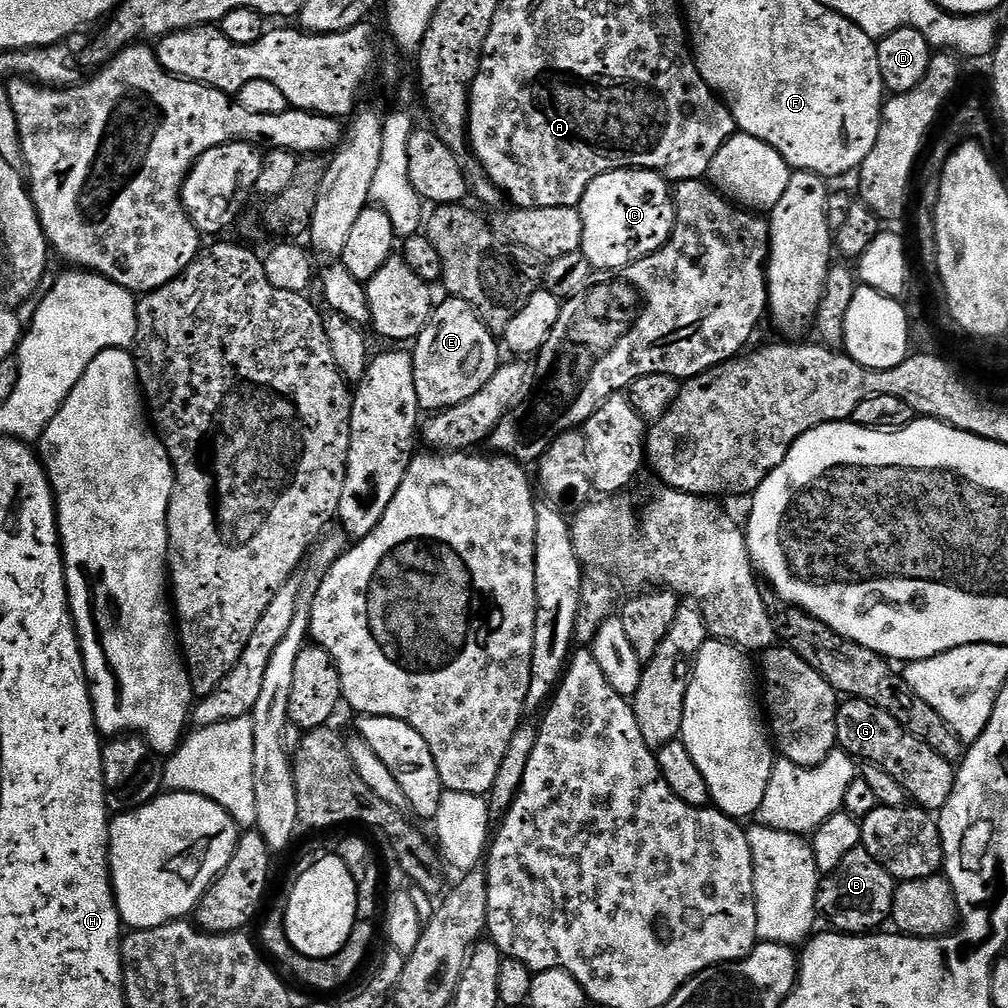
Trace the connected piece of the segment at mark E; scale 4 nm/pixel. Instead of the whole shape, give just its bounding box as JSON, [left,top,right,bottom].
[411,298,502,414]

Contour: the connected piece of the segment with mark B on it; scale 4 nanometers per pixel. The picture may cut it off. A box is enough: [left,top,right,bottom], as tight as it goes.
[816,848,897,934]

